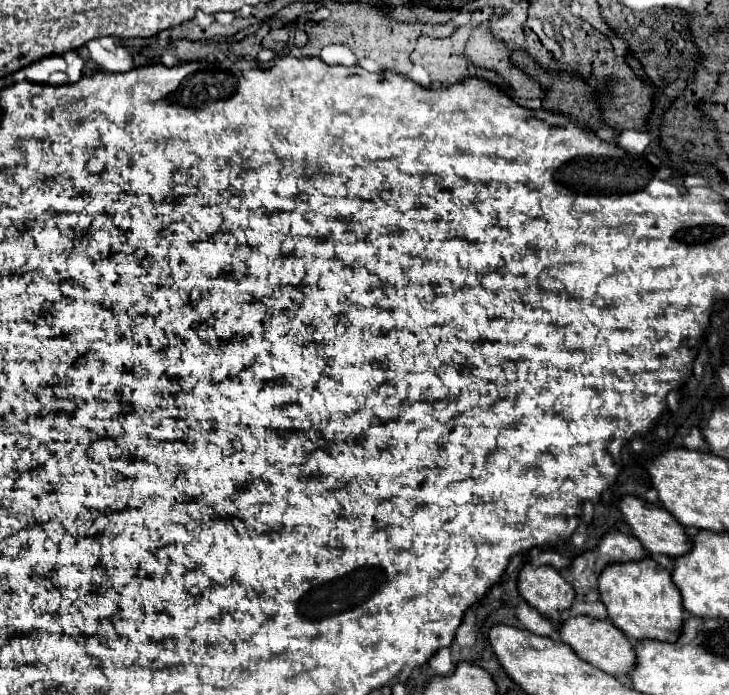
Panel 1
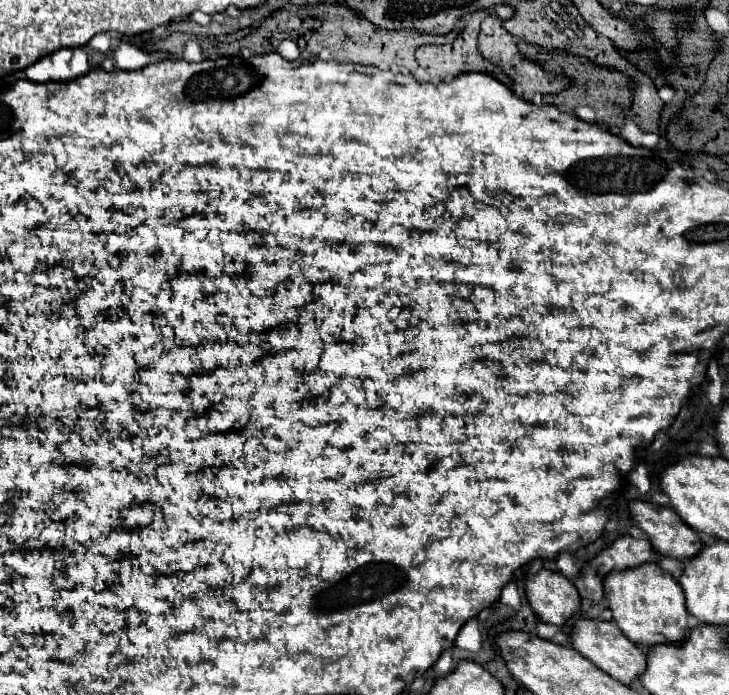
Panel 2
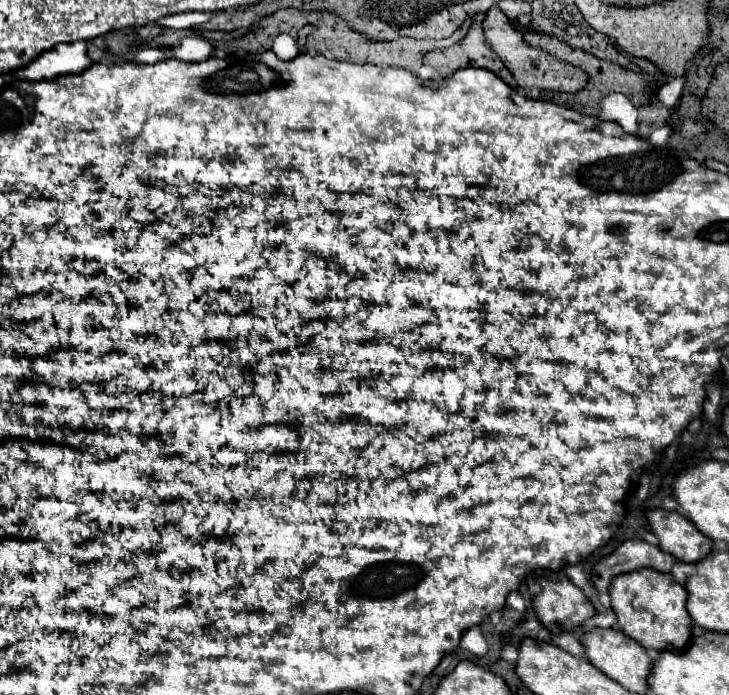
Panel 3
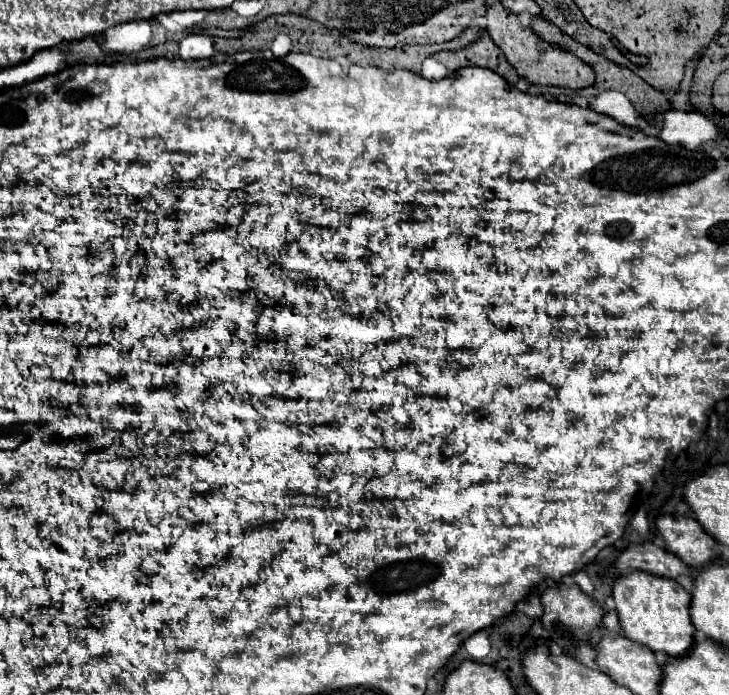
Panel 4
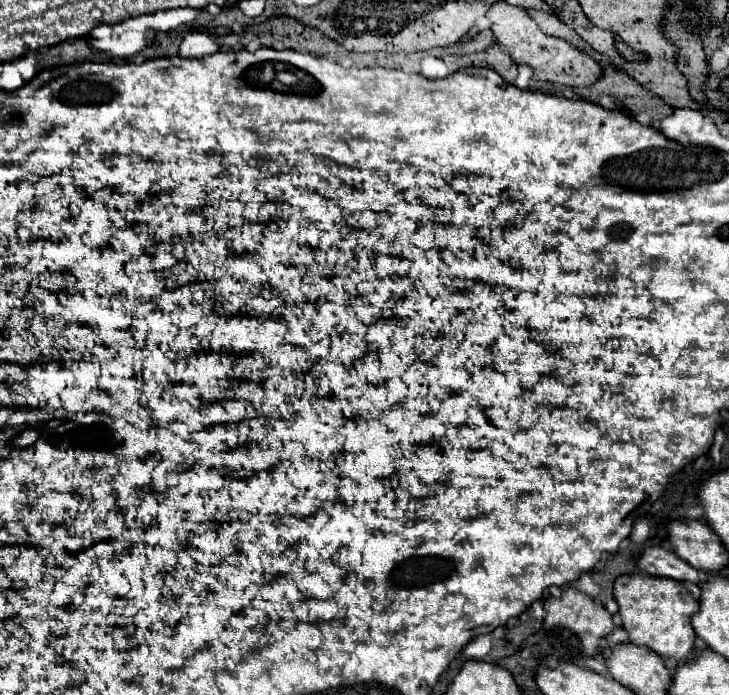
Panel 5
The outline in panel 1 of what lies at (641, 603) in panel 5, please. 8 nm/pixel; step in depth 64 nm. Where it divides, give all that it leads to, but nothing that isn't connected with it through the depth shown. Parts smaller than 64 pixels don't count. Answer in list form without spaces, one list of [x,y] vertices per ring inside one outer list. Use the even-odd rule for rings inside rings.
[[[644,556],[638,562],[616,562],[606,566],[598,578],[598,592],[612,624],[622,632],[628,632],[630,638],[664,642],[674,642],[678,638],[684,620],[680,590],[674,586],[670,572],[658,566],[650,556]]]

